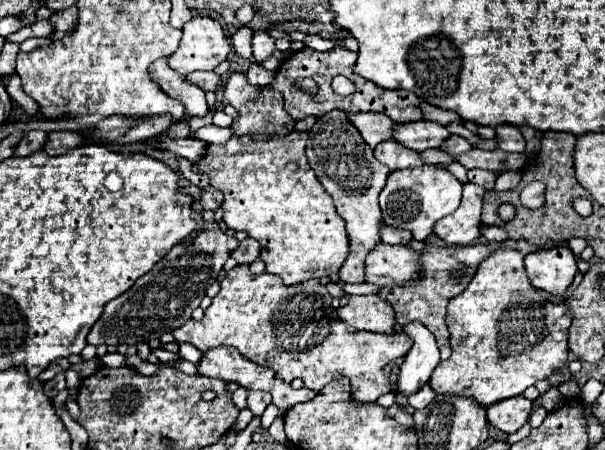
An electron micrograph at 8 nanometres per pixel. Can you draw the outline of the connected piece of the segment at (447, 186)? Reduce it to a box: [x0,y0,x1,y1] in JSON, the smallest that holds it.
[379,164,463,240]

